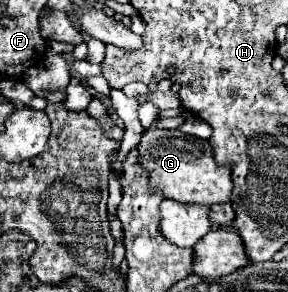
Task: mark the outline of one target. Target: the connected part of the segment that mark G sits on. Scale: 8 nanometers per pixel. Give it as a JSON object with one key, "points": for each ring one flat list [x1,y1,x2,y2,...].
{"points":[[146,129,138,143,138,159,154,189,164,193,164,199,196,205,226,203,232,193,232,177,228,167,218,167,212,157,212,147,206,139,184,135,178,129]]}

